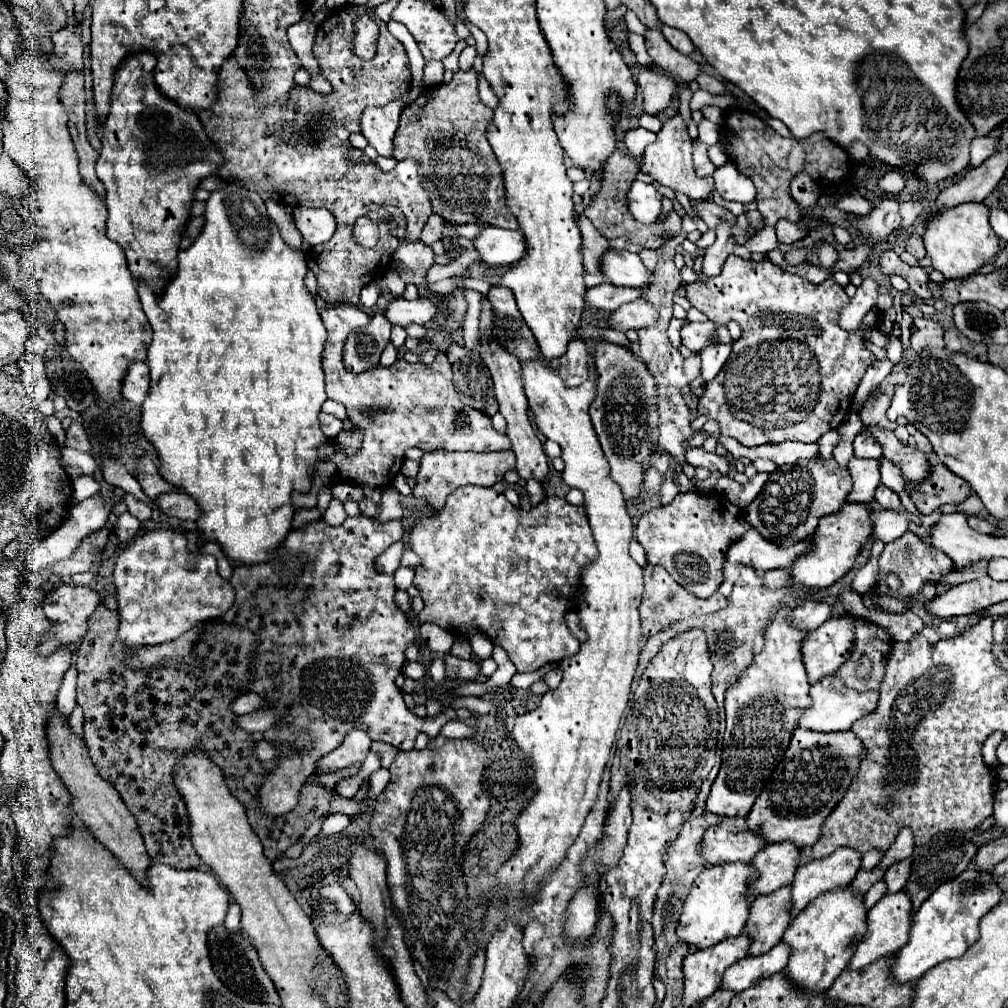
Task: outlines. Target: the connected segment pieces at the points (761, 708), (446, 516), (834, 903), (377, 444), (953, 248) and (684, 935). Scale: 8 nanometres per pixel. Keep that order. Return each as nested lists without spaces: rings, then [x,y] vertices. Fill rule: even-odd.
[[[792,609],[776,611],[764,633],[764,647],[754,655],[746,673],[726,691],[726,735],[722,751],[722,767],[712,785],[706,809],[720,817],[746,817],[764,787],[764,773],[772,773],[782,761],[798,727],[802,705],[812,705],[808,695],[810,683],[802,661],[802,641],[808,631],[790,625]]]
[[[468,485],[450,493],[442,511],[418,519],[410,529],[408,545],[424,563],[416,569],[414,577],[414,585],[420,589],[424,601],[424,609],[418,613],[420,623],[436,623],[458,635],[480,631],[508,653],[520,673],[558,663],[580,647],[564,623],[564,615],[576,609],[578,595],[582,593],[582,567],[596,557],[596,543],[582,507],[558,497],[546,497],[538,507],[524,511],[516,509],[494,489]]]
[[[852,885],[820,893],[804,911],[800,911],[790,929],[784,933],[784,943],[790,945],[792,955],[786,967],[788,979],[804,991],[820,993],[828,989],[834,979],[846,969],[848,957],[854,955],[856,943],[866,933],[866,913],[864,895]]]
[[[332,305],[320,311],[322,323],[328,331],[328,339],[324,343],[324,351],[322,351],[322,361],[324,361],[324,375],[326,375],[326,393],[328,399],[340,401],[346,411],[350,421],[354,423],[356,429],[360,429],[364,433],[364,443],[362,449],[354,455],[354,457],[346,457],[340,449],[340,445],[336,445],[336,441],[328,441],[320,447],[320,461],[318,461],[318,469],[316,469],[316,477],[314,477],[314,485],[312,491],[302,495],[302,493],[292,493],[294,505],[300,507],[316,507],[316,495],[322,489],[322,485],[326,485],[328,481],[338,483],[338,481],[346,481],[346,483],[368,483],[374,489],[384,489],[390,485],[390,481],[396,479],[396,475],[400,473],[402,467],[402,457],[406,453],[406,449],[410,447],[418,447],[422,451],[474,451],[474,453],[486,453],[486,451],[506,451],[512,447],[508,435],[498,433],[492,427],[492,421],[486,413],[480,413],[478,409],[472,409],[468,405],[464,405],[458,399],[458,393],[454,391],[454,383],[452,383],[452,369],[450,363],[446,359],[446,353],[438,353],[432,365],[424,365],[424,363],[406,363],[406,361],[396,361],[390,369],[386,367],[376,367],[374,371],[362,373],[362,375],[352,375],[344,369],[342,365],[342,345],[348,337],[348,333],[352,333],[354,329],[358,329],[360,325],[368,325],[370,317],[360,311],[354,305]]]
[[[958,205],[956,209],[948,209],[944,217],[936,217],[930,221],[928,229],[924,229],[924,245],[926,253],[932,257],[932,267],[940,271],[946,279],[964,279],[976,273],[976,269],[984,267],[990,259],[994,259],[1000,251],[998,235],[992,231],[988,223],[990,209],[980,205]]]
[[[742,861],[706,867],[700,873],[700,877],[694,881],[686,897],[680,925],[676,929],[678,937],[694,949],[706,949],[732,935],[740,935],[748,921],[750,903],[752,903],[746,893],[750,883],[756,881],[756,877],[758,877],[758,871],[750,863],[742,863]]]

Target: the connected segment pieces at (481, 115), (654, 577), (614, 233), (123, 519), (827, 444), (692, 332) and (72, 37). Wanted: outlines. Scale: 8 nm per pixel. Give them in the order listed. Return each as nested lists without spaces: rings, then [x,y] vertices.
[[[474,69],[454,73],[452,81],[446,85],[430,87],[424,95],[410,107],[406,107],[400,115],[400,125],[394,137],[392,157],[396,161],[404,157],[416,157],[424,173],[424,187],[430,193],[432,207],[438,215],[442,215],[450,223],[490,223],[502,229],[518,229],[516,217],[510,213],[506,205],[506,191],[504,191],[504,175],[500,163],[496,165],[496,155],[486,139],[488,121],[492,119],[492,109],[488,109],[478,97],[478,79]]]
[[[646,565],[646,569],[644,569],[644,595],[642,595],[642,603],[638,607],[640,621],[642,621],[642,641],[668,629],[676,621],[716,613],[716,611],[724,609],[726,605],[728,605],[728,599],[724,595],[720,595],[718,591],[714,595],[710,595],[708,599],[698,599],[696,595],[690,595],[682,585],[678,585],[664,567]]]
[[[620,149],[614,151],[614,155],[608,159],[608,171],[606,171],[606,177],[604,177],[604,187],[598,191],[594,203],[584,211],[584,215],[594,223],[594,227],[608,239],[610,247],[616,249],[616,251],[632,251],[632,253],[638,253],[642,249],[656,249],[660,247],[658,245],[658,239],[662,239],[662,233],[660,229],[654,229],[654,225],[644,225],[640,221],[636,221],[628,209],[628,189],[632,185],[632,181],[636,179],[638,171],[642,167],[642,159],[640,157],[634,157],[630,153],[622,153]]]
[[[128,511],[122,513],[114,525],[114,533],[118,535],[120,543],[126,543],[130,541],[134,535],[136,535],[136,517],[130,515]]]
[[[828,431],[824,437],[820,437],[818,439],[818,445],[820,445],[820,453],[818,455],[824,457],[824,459],[832,457],[832,449],[834,449],[836,441],[838,441],[838,431]]]
[[[712,321],[706,323],[690,323],[682,327],[682,345],[694,353],[704,349],[704,345],[712,345],[716,341],[720,343],[732,343],[732,337],[726,329],[726,325],[716,325]]]
[[[74,13],[74,27],[72,29],[62,29],[58,33],[52,33],[52,43],[54,43],[54,53],[64,59],[66,63],[82,69],[82,53],[84,53],[84,43],[80,33],[76,31],[82,25],[82,13]]]

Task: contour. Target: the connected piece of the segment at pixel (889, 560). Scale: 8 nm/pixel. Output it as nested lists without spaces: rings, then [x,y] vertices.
[[[906,533],[900,539],[888,543],[886,549],[882,551],[882,555],[880,555],[878,589],[884,589],[884,593],[886,593],[886,587],[888,587],[886,585],[886,575],[894,573],[900,579],[900,589],[892,589],[892,595],[894,597],[912,597],[912,595],[916,595],[922,589],[922,585],[928,579],[934,579],[934,581],[940,583],[944,575],[954,573],[954,571],[956,571],[956,567],[954,567],[952,559],[946,553],[942,553],[940,549],[932,549],[930,545],[922,545],[922,541],[916,535]]]

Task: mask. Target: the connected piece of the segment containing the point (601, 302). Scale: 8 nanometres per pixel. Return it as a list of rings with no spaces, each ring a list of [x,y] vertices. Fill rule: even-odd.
[[[602,283],[598,287],[588,289],[584,299],[586,299],[586,305],[590,305],[590,307],[594,307],[598,311],[612,313],[620,305],[642,297],[642,293],[644,293],[642,287],[616,287],[612,283]]]

